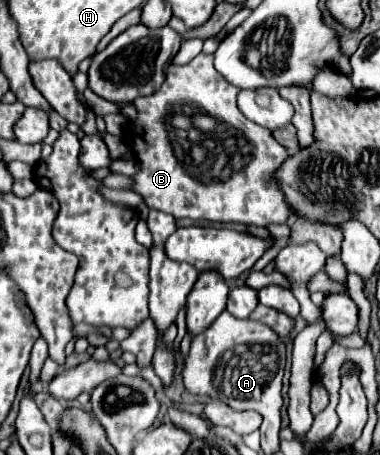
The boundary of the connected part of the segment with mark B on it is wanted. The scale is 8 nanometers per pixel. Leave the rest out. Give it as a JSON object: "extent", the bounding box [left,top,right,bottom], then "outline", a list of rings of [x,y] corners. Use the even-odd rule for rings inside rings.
{"extent":[124,53,290,227],"outline":[[[200,53],[198,57],[194,57],[188,65],[170,65],[168,67],[168,73],[166,73],[166,79],[162,83],[162,87],[154,93],[154,95],[148,95],[148,97],[138,97],[134,101],[136,109],[138,109],[138,119],[130,125],[126,123],[124,127],[124,139],[128,141],[128,145],[132,145],[132,149],[136,151],[136,157],[142,165],[142,169],[134,175],[134,191],[138,191],[146,205],[150,209],[158,209],[158,211],[166,211],[174,217],[190,217],[190,219],[208,219],[208,221],[220,221],[220,223],[244,223],[244,225],[256,225],[256,227],[266,227],[270,223],[286,223],[288,217],[290,217],[290,205],[286,203],[286,197],[282,195],[282,189],[278,187],[278,179],[276,179],[276,171],[278,167],[290,157],[288,149],[282,147],[274,137],[272,137],[272,131],[266,131],[264,127],[258,127],[256,123],[250,123],[242,111],[238,111],[238,103],[236,103],[236,97],[238,97],[238,87],[234,87],[232,83],[228,83],[214,67],[214,61],[212,61],[212,55],[204,55]],[[198,117],[210,117],[214,119],[216,127],[212,131],[204,131],[200,129],[198,125]]]}

